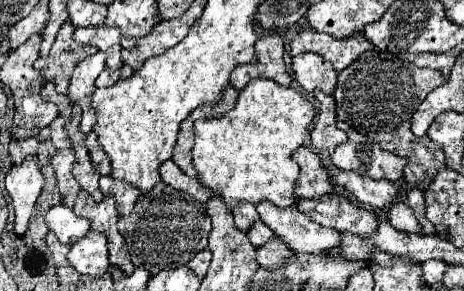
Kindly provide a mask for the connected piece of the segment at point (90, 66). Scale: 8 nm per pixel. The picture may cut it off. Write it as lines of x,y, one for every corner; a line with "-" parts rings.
98,51
86,59
82,59
74,73
72,73
72,79
70,79
70,91
68,91
68,97
70,101
76,101
80,103
84,115
82,115
82,133
90,133
92,131
92,125
96,121
96,113
92,109
92,93
96,89
94,81
96,77
102,73
102,69
106,67
106,53
104,51

